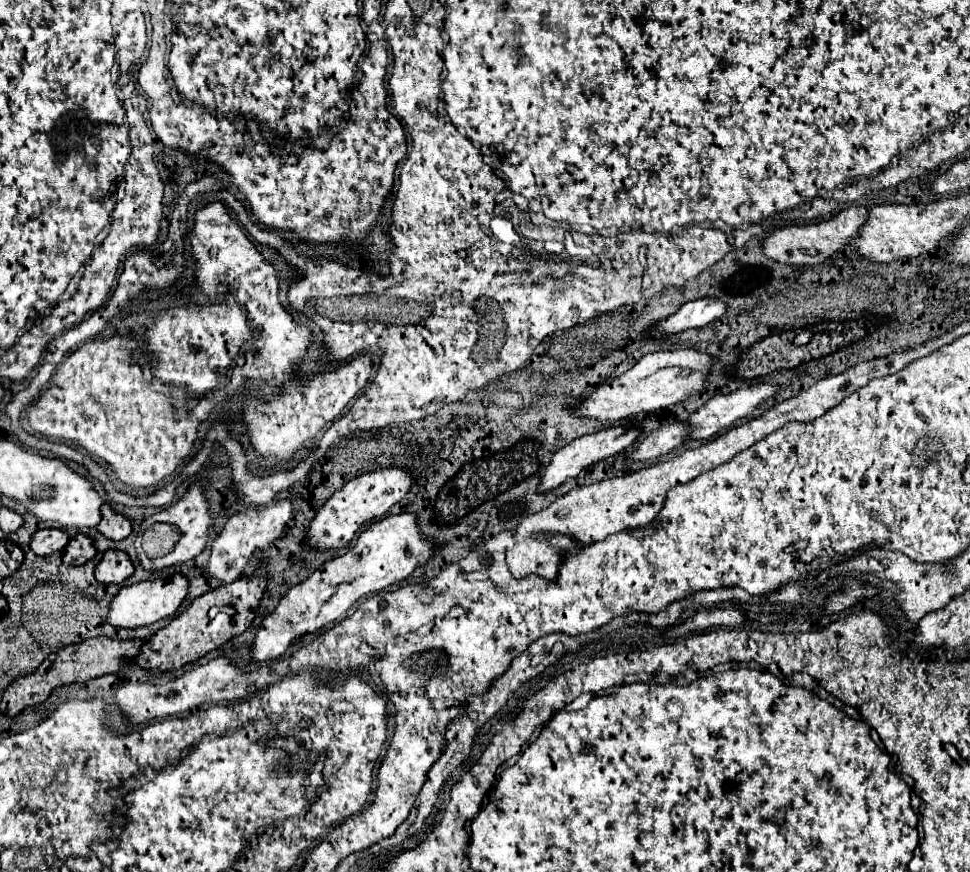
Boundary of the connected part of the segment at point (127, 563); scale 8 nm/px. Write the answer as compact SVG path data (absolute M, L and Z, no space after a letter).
M108 549L100 563L96 565L96 579L100 583L122 583L134 573L134 563L128 553L118 549Z

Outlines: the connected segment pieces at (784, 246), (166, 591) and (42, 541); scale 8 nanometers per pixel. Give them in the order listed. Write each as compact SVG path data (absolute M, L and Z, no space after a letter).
M852 205L844 211L840 211L836 217L830 221L822 221L816 225L788 225L782 229L776 229L770 237L762 241L764 255L778 263L796 263L796 265L816 265L826 259L830 259L834 253L842 251L846 245L850 245L858 231L866 225L870 207L864 205Z
M180 571L166 577L166 579L140 581L140 583L134 583L134 585L126 585L112 599L112 605L110 605L112 609L110 609L110 615L108 615L108 623L114 625L114 627L134 627L136 629L136 627L142 627L142 625L156 623L158 619L170 617L178 611L178 607L186 599L188 587L190 587L190 581Z
M38 529L34 535L32 535L32 541L30 541L30 547L36 555L40 557L46 557L50 553L58 553L62 551L70 541L70 535L62 529Z

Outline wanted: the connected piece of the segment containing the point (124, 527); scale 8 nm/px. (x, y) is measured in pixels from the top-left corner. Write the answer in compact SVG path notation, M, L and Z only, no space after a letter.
M104 503L102 505L102 521L98 523L98 529L106 537L110 537L114 541L120 541L120 539L124 539L132 533L132 521L126 515L116 513L108 503Z

